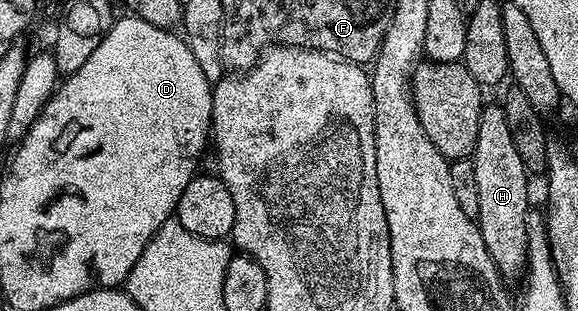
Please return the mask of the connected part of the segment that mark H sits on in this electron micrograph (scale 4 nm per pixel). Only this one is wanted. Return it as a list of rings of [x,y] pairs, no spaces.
[[[483,105],[478,139],[473,152],[476,168],[476,189],[480,196],[478,231],[484,236],[484,244],[503,279],[521,279],[526,269],[528,252],[528,228],[526,216],[531,213],[530,186],[526,183],[528,171],[516,144],[512,144],[512,132],[508,132],[508,120],[504,120],[501,105]]]

